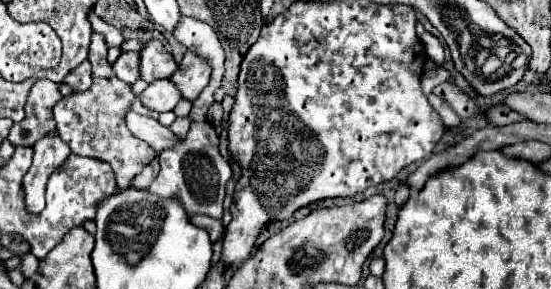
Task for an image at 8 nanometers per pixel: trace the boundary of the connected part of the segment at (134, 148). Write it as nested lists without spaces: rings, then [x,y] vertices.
[[[93,32],[91,44],[89,44],[89,62],[93,64],[93,84],[85,92],[75,92],[73,96],[65,96],[59,100],[59,104],[53,108],[57,132],[63,142],[69,144],[71,152],[77,156],[89,156],[103,160],[111,164],[117,180],[117,188],[127,188],[131,180],[157,156],[149,144],[143,140],[137,140],[127,128],[125,128],[125,112],[131,108],[131,100],[135,94],[131,92],[131,86],[121,82],[115,74],[111,64],[107,62],[108,47],[105,44],[105,36]]]

